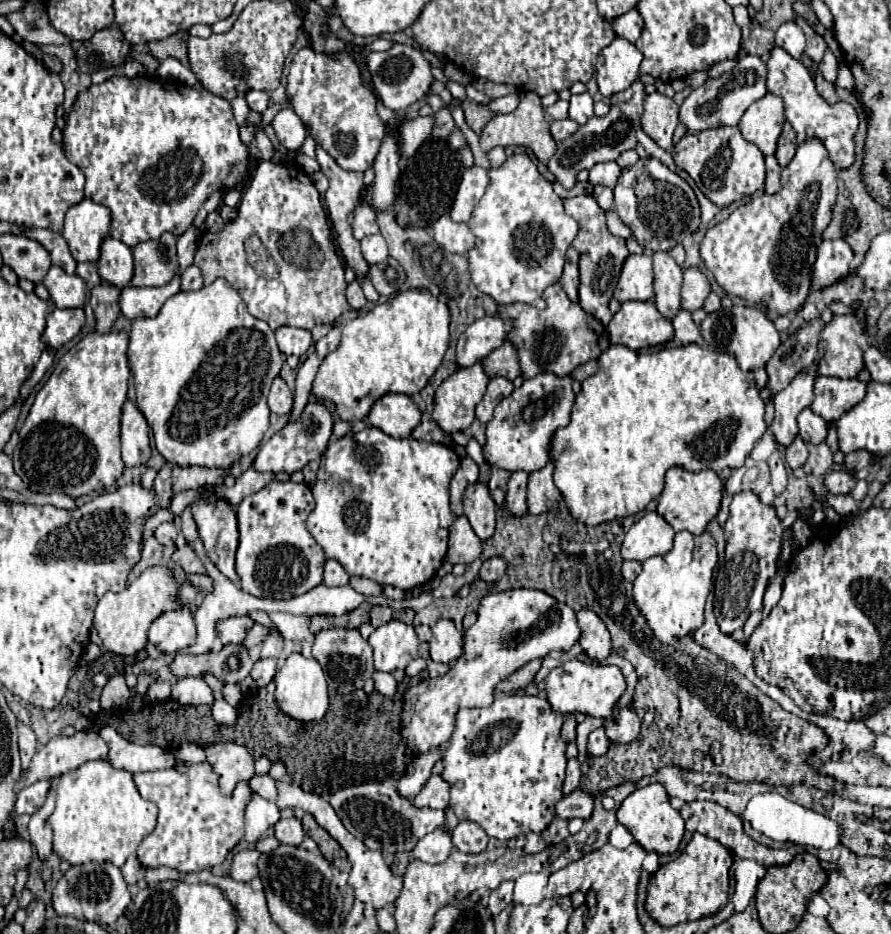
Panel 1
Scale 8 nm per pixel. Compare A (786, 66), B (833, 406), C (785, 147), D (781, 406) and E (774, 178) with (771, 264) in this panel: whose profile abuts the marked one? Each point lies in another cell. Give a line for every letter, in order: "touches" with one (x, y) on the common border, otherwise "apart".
A: touches (825, 147)
B: apart
C: touches (792, 157)
D: apart
E: touches (780, 184)

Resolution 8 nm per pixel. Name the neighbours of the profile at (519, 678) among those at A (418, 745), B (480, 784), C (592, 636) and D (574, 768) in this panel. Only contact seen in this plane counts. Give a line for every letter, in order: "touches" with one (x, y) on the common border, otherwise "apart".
A: touches (514, 672)
B: touches (510, 692)
C: apart
D: apart

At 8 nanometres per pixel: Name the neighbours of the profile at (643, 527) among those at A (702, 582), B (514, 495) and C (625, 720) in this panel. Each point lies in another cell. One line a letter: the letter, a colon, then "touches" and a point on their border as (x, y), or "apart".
A: touches (672, 545)
B: apart
C: apart

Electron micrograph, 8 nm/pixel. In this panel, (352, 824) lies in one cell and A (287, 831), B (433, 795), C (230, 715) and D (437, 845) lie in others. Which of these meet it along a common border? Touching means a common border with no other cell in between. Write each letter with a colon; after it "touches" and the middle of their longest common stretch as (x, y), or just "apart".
A: apart
B: touches (425, 807)
C: apart
D: touches (427, 834)

